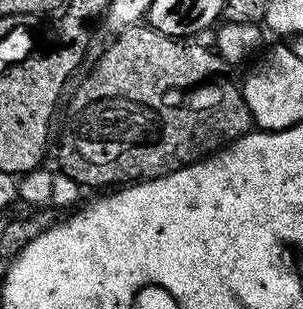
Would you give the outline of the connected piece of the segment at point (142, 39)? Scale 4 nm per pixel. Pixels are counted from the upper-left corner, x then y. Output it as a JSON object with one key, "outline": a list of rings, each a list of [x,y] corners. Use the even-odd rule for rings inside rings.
{"outline":[[[135,26],[124,29],[124,31],[117,33],[113,37],[114,41],[111,42],[110,45],[107,46],[106,49],[102,52],[102,57],[99,58],[98,61],[94,64],[94,69],[91,70],[90,73],[87,74],[86,77],[83,78],[82,81],[78,84],[78,89],[75,90],[74,93],[71,91],[69,93],[70,96],[70,105],[66,108],[66,121],[62,124],[62,137],[58,140],[58,164],[57,167],[68,176],[70,179],[74,179],[75,182],[79,186],[85,186],[87,184],[90,188],[102,188],[105,189],[107,186],[125,186],[131,182],[141,182],[143,180],[154,180],[157,176],[167,176],[169,172],[175,172],[176,170],[180,170],[181,168],[186,168],[190,164],[195,164],[198,160],[205,160],[207,156],[223,149],[228,144],[233,144],[234,141],[239,140],[240,137],[247,135],[251,131],[252,121],[250,118],[250,111],[248,110],[248,106],[244,102],[244,98],[242,97],[242,90],[239,84],[239,81],[236,79],[233,80],[230,77],[230,72],[232,72],[231,65],[227,64],[225,60],[222,59],[221,56],[218,55],[217,51],[213,47],[205,48],[202,44],[194,44],[198,42],[191,42],[186,38],[175,38],[173,36],[165,36],[164,34],[160,34],[154,28],[149,26]]]}

